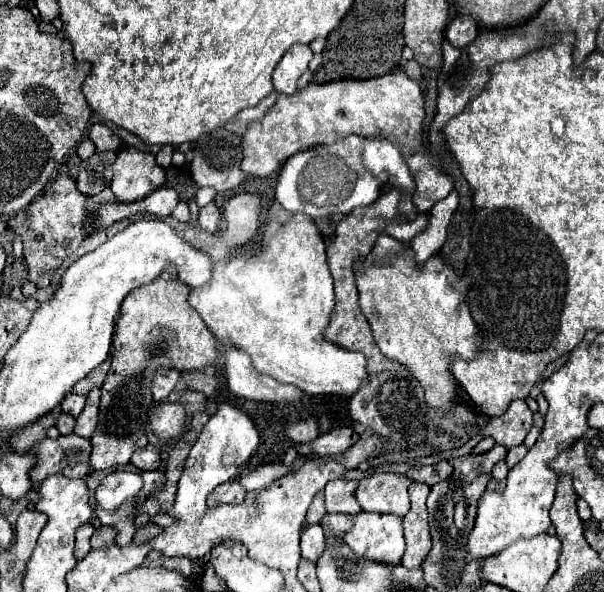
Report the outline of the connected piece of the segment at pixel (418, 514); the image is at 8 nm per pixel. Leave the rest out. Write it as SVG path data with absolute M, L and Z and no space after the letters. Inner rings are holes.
M412 482L408 488L412 508L402 518L404 526L404 538L406 538L406 552L402 556L402 566L412 570L418 568L420 562L428 556L432 542L428 532L428 512L426 512L426 498L428 498L430 486L422 482Z

